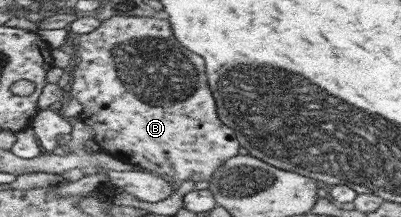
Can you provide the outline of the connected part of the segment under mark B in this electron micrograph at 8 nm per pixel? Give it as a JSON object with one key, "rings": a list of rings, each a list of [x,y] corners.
{"rings":[[[113,16],[103,21],[101,26],[94,32],[80,35],[78,46],[78,55],[81,59],[71,70],[71,82],[68,88],[72,95],[83,103],[85,110],[81,114],[81,119],[93,128],[93,132],[95,132],[94,141],[101,147],[101,150],[130,164],[144,166],[149,171],[156,171],[159,174],[171,176],[179,182],[182,180],[192,180],[193,182],[213,180],[215,172],[221,166],[225,166],[225,162],[240,156],[242,145],[240,144],[239,137],[229,125],[226,125],[220,119],[216,96],[208,84],[207,66],[204,57],[184,48],[177,41],[171,22],[168,19],[157,20],[157,18],[153,17]]]}

